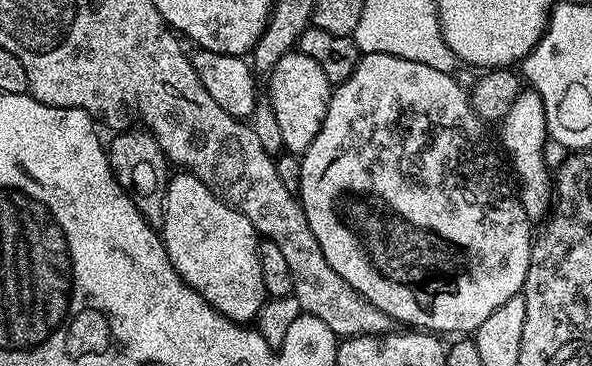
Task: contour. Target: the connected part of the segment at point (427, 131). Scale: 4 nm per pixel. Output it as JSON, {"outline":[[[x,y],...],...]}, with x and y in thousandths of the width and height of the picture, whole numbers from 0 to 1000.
{"outline":[[[652,145],[615,148],[586,219],[557,251],[546,347],[539,347],[532,391],[525,391],[525,402],[519,402],[519,413],[505,429],[505,546],[519,587],[519,609],[525,609],[532,653],[539,653],[539,675],[546,675],[546,697],[552,697],[552,719],[566,730],[566,751],[579,760],[595,790],[606,795],[606,806],[620,814],[630,836],[640,839],[666,880],[688,883],[691,888],[686,891],[745,915],[792,915],[804,907],[816,874],[829,861],[829,850],[885,792],[904,645],[902,628],[894,628],[897,598],[880,560],[878,536],[870,525],[863,495],[860,508],[860,495],[853,486],[855,454],[850,448],[848,421],[836,404],[834,377],[833,385],[826,377],[828,344],[799,301],[787,235],[779,235],[769,213],[765,199],[735,194],[735,183],[721,183],[716,172],[701,172],[694,161]]]}

